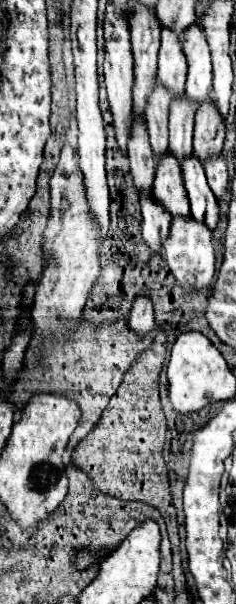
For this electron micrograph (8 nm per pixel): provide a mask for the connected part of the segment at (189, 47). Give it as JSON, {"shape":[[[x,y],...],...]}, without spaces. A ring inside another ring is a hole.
{"shape":[[[193,22],[187,28],[185,40],[183,40],[183,52],[189,62],[187,72],[187,84],[185,92],[189,98],[193,98],[197,104],[201,104],[211,94],[211,54],[207,46],[207,38],[197,22]]]}

